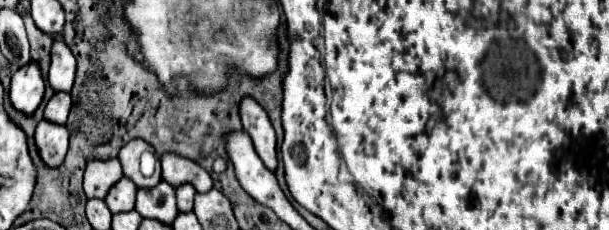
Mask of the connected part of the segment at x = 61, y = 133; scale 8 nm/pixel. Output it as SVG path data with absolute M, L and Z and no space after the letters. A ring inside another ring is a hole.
M41 120L35 130L35 144L43 162L51 168L59 166L69 148L69 130L63 124L51 124L49 120Z

